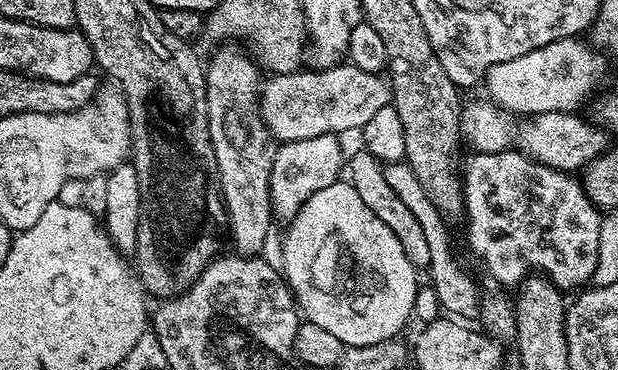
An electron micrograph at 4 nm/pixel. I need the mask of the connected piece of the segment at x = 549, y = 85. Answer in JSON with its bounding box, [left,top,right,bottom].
[486,38,600,117]

